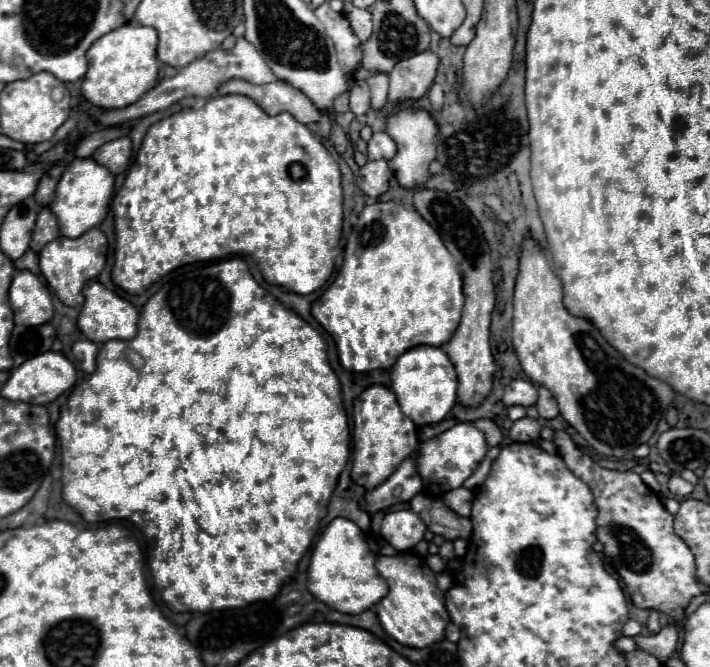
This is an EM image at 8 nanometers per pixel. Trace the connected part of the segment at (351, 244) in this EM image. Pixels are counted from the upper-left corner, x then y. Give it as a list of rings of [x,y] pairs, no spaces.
[[[385,201],[373,203],[361,211],[349,235],[343,265],[329,289],[313,303],[311,315],[335,339],[339,361],[347,371],[373,371],[391,369],[399,355],[417,345],[445,345],[457,329],[461,309],[463,279],[437,231],[433,231],[417,211]]]

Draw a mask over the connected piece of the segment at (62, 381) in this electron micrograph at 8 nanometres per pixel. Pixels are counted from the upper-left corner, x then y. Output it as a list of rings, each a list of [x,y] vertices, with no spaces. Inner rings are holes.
[[[47,351],[41,353],[29,361],[25,361],[23,365],[15,367],[13,373],[9,375],[7,383],[1,389],[1,395],[9,401],[23,401],[23,403],[35,403],[35,405],[47,405],[51,401],[55,401],[61,393],[65,393],[67,389],[71,389],[75,385],[75,367],[73,363],[55,351]]]

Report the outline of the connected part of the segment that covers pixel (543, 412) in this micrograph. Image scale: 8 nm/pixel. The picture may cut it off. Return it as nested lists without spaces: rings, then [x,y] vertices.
[[[539,387],[539,399],[537,399],[537,411],[543,419],[553,419],[559,415],[559,409],[557,409],[557,401],[553,399],[553,395],[545,389],[545,387]]]

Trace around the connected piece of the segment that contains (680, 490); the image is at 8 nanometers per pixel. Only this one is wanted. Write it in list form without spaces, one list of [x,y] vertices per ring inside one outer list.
[[[671,475],[667,487],[669,487],[669,491],[671,491],[673,495],[683,495],[683,497],[691,495],[691,491],[693,491],[693,485],[687,483],[685,479],[681,479],[679,475]]]

